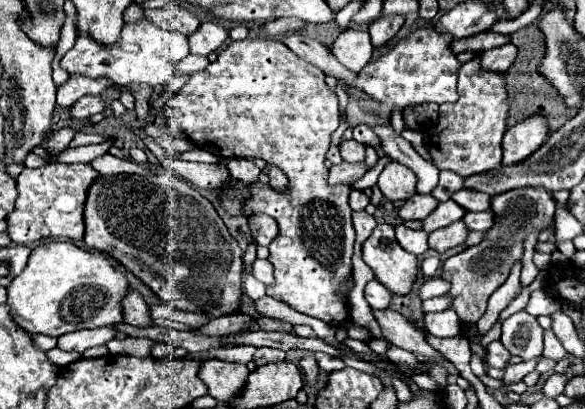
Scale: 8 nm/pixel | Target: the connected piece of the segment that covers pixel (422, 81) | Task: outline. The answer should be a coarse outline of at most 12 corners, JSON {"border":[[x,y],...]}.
{"border":[[419,28],[355,80],[381,102],[349,100],[349,126],[387,122],[391,108],[455,102],[453,38]]}

